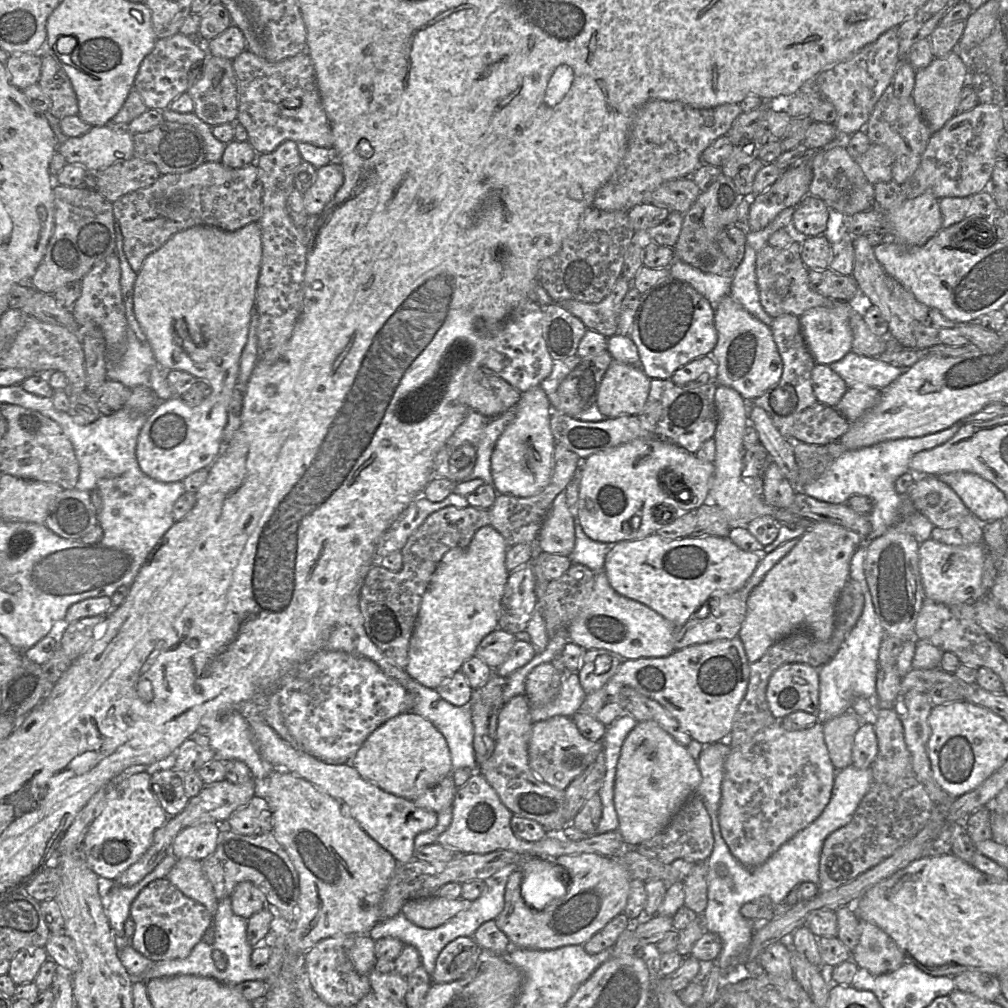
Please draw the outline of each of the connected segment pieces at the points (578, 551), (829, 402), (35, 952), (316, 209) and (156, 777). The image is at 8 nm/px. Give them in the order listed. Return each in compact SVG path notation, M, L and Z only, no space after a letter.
M577 508L573 511L575 524L575 547L569 558L572 563L582 564L593 572L604 569L605 558L616 543L602 543L590 539L579 522Z
M816 363L811 379L817 401L833 408L848 390L845 381L829 365Z
M45 947L22 948L11 960L8 975L16 985L33 982L48 959Z
M333 161L317 169L313 185L304 193L304 208L308 215L320 215L343 184L343 169Z
M160 769L150 775L150 788L162 809L169 816L183 810L190 799L181 777L174 769Z

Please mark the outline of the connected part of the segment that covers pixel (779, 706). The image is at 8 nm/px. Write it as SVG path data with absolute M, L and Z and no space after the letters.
M801 663L782 665L769 678L766 699L777 721L796 711L815 714L819 705L818 669Z

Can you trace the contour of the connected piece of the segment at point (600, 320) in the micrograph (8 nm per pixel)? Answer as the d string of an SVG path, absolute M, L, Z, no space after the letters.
M622 275L611 292L598 303L585 303L576 300L556 302L579 318L588 329L595 330L607 338L618 333L618 318L623 299L632 282Z

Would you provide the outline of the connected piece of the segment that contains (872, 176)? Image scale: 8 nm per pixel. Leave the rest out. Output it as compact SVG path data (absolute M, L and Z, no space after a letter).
M872 144L862 156L854 160L872 185L893 180L893 156L885 146Z

